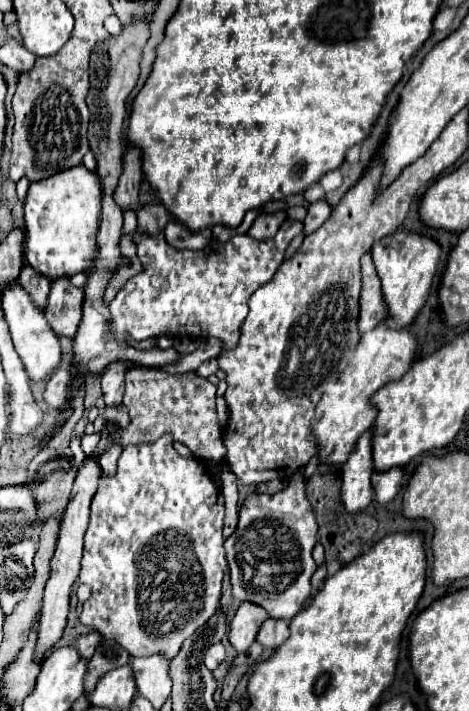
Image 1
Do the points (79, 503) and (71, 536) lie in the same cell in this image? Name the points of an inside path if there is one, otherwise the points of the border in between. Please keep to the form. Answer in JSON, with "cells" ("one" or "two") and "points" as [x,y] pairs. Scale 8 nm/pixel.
{"cells":"one","points":[[76,519]]}

